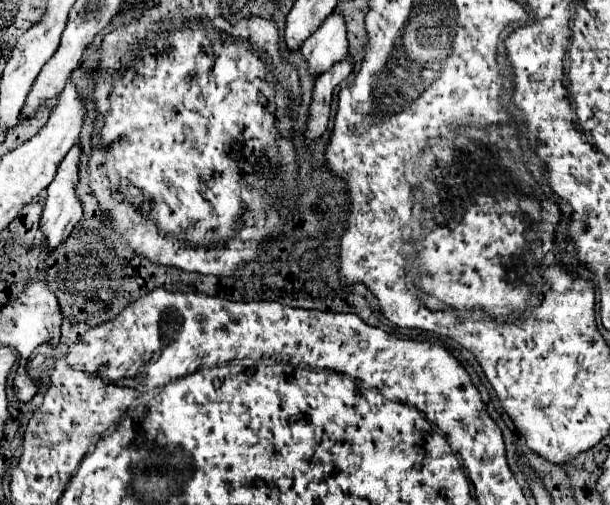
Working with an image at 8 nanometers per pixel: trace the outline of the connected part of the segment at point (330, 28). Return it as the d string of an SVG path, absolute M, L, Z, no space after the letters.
M330 13L322 21L322 25L304 41L300 51L314 75L320 75L326 69L330 69L336 61L342 61L348 53L346 23L342 13Z

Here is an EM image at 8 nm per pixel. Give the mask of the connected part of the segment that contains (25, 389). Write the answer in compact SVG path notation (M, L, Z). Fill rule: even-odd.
M24 371L16 375L16 379L14 379L14 395L16 395L16 399L20 403L28 403L34 397L36 389L38 389L38 385Z

